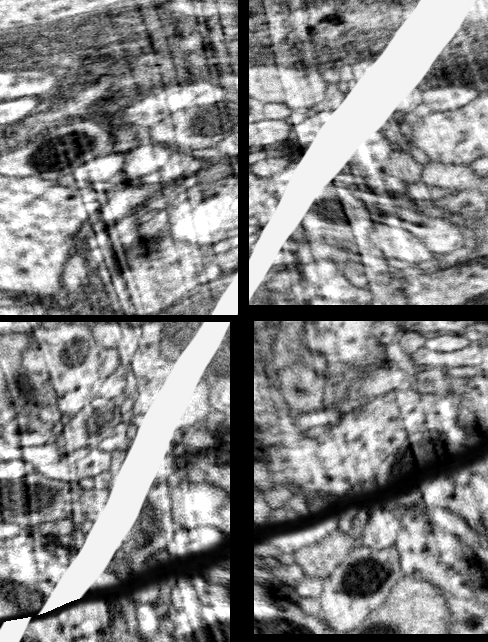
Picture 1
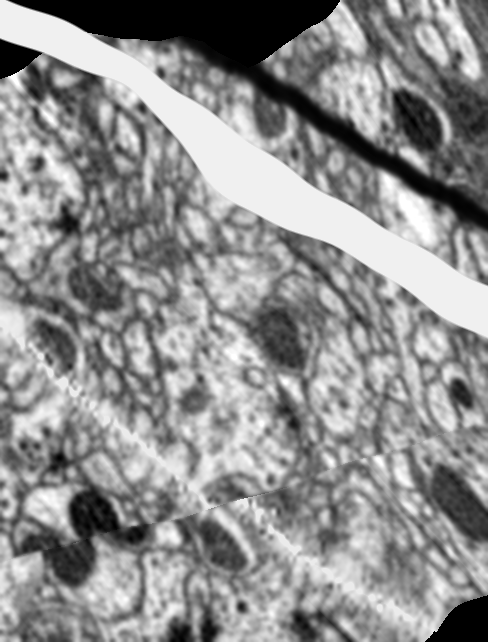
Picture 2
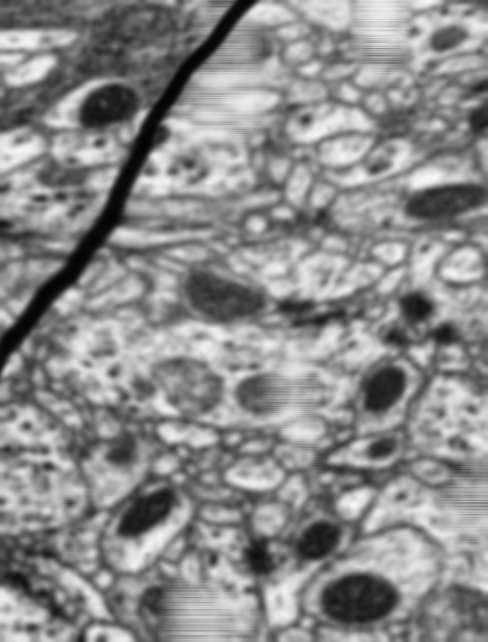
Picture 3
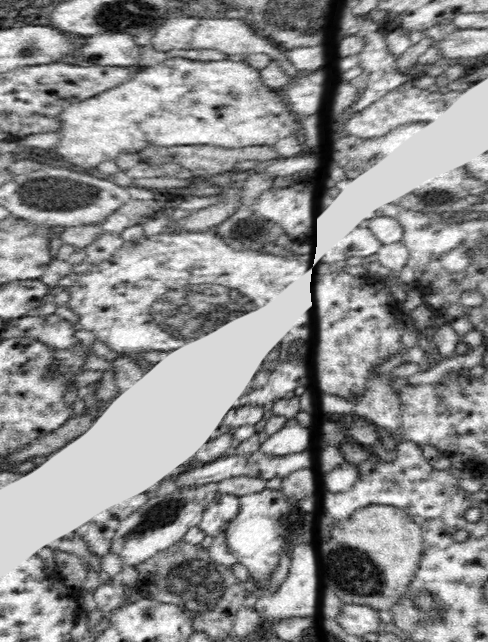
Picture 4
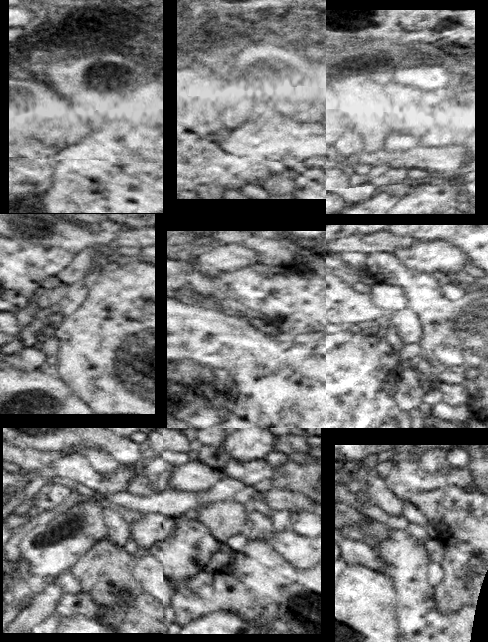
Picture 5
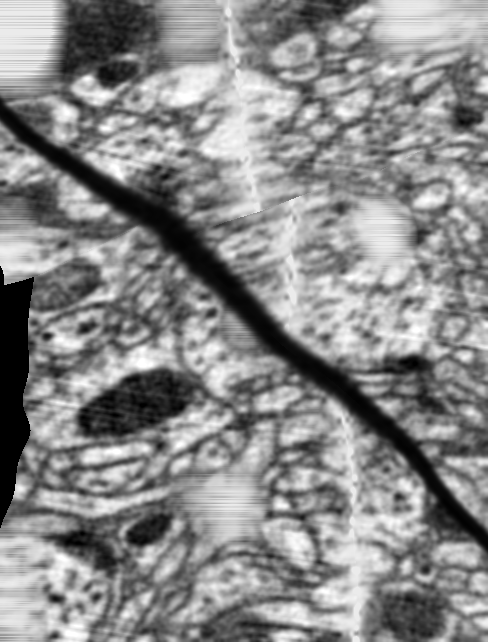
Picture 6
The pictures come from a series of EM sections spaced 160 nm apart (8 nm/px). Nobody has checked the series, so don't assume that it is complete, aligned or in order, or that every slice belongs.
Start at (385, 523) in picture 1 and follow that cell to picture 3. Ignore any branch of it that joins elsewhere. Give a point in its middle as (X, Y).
(352, 503)

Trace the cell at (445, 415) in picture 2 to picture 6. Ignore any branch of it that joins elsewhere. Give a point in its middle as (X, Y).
(354, 106)

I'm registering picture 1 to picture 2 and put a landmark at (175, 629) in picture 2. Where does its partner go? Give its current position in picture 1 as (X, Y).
(471, 557)

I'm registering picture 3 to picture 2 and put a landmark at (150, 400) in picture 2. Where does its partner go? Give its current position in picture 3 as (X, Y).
(245, 434)

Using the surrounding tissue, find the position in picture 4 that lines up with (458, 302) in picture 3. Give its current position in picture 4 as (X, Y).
(459, 292)

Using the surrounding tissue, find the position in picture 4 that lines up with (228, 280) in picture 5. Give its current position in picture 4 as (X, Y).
(242, 201)

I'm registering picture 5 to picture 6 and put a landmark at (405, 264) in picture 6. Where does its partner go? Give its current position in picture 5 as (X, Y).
(357, 352)

